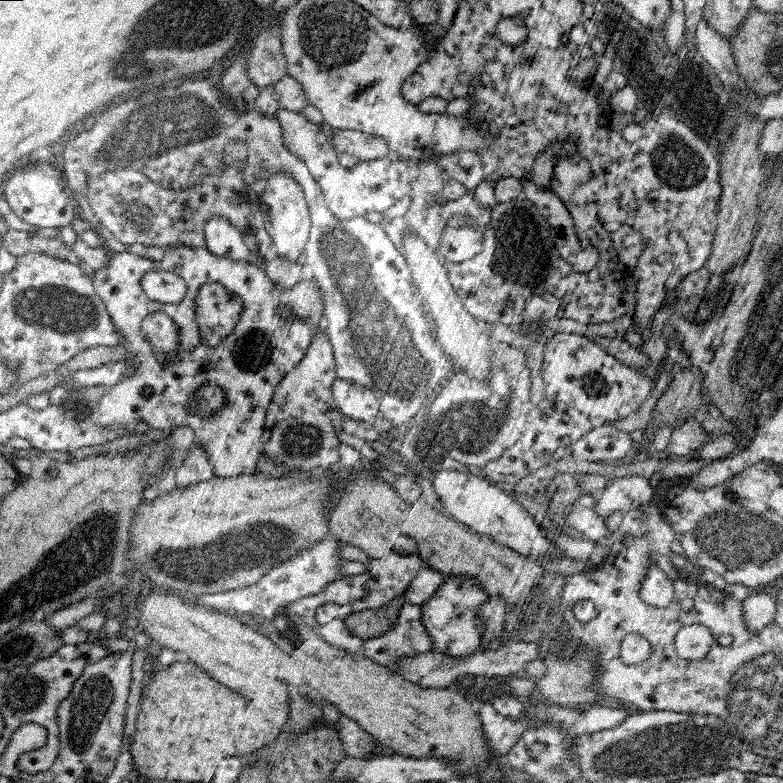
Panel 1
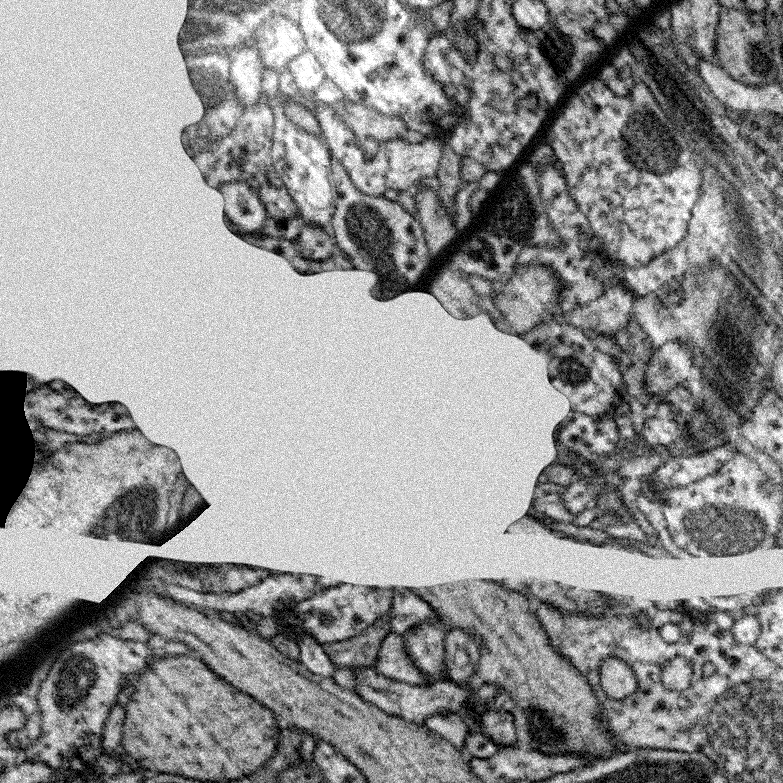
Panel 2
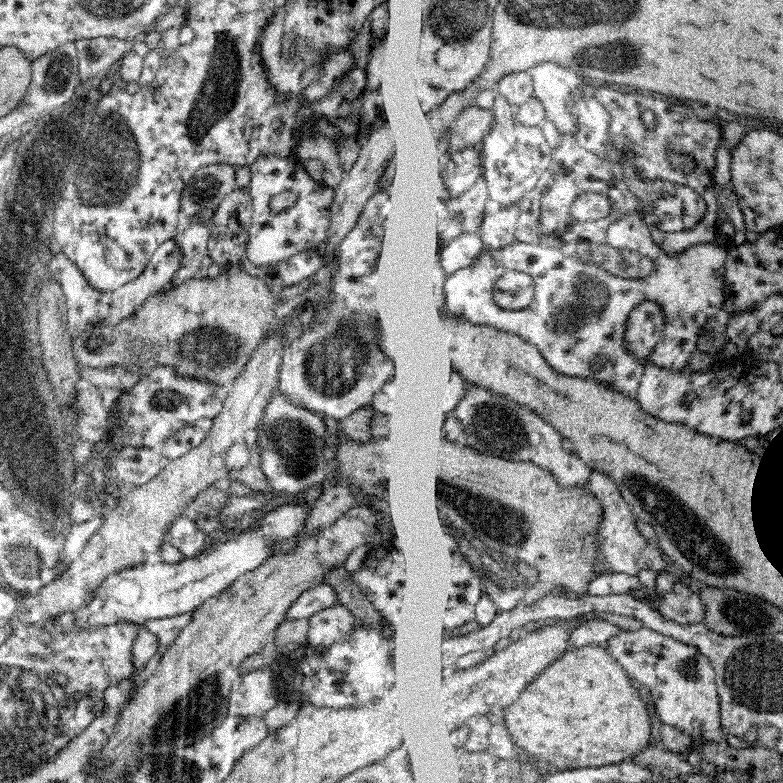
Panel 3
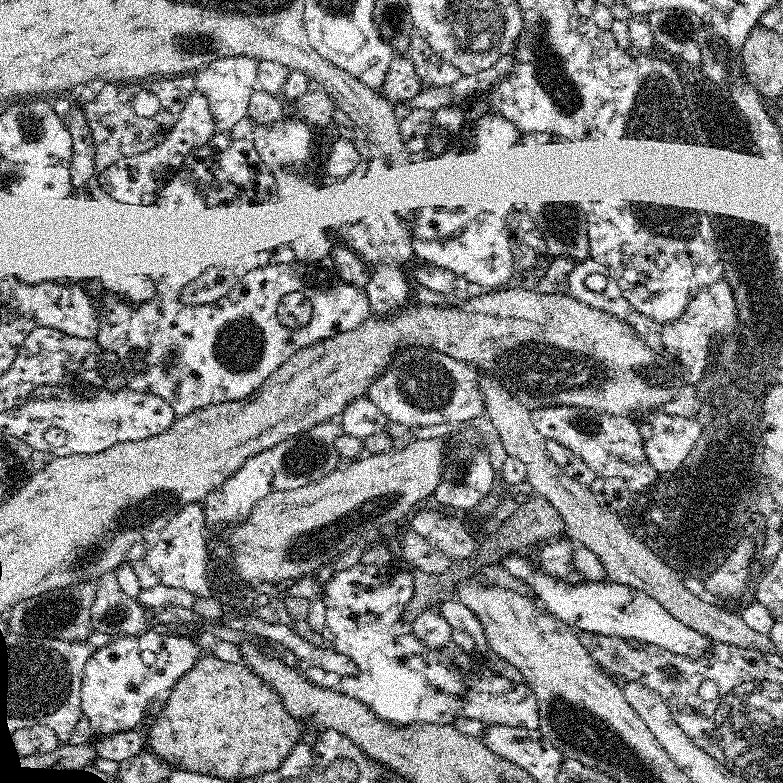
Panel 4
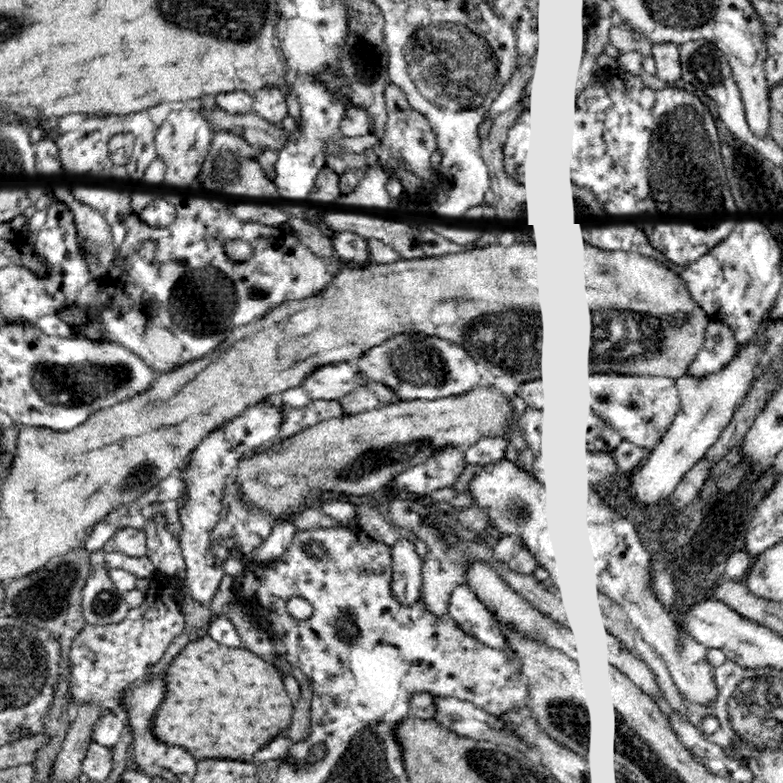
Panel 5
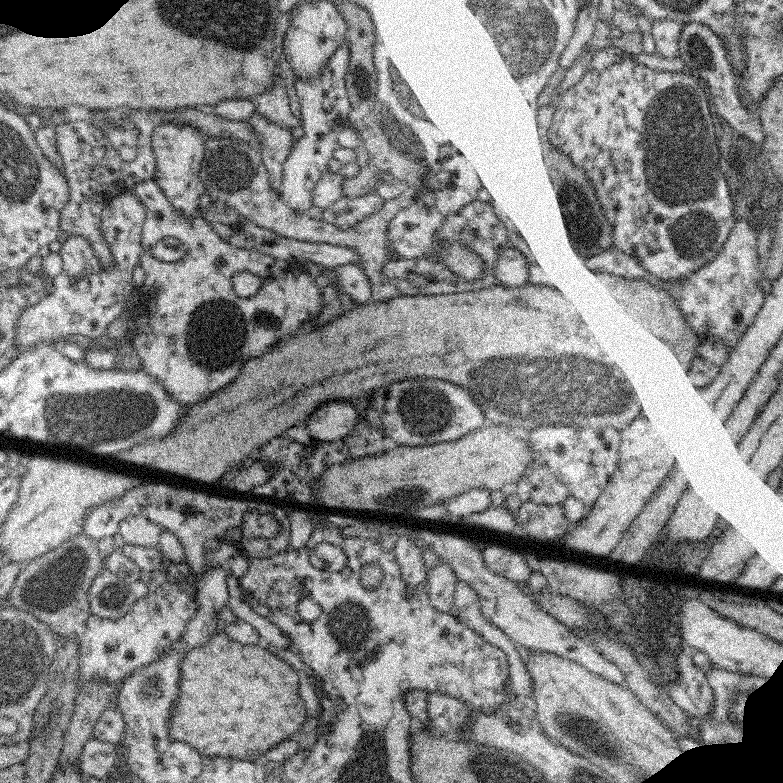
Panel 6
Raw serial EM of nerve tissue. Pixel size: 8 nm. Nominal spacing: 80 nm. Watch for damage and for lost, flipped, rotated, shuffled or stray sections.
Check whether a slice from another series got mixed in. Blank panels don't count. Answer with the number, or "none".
none

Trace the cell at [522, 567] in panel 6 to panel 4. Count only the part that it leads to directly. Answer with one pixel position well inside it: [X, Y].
[556, 560]

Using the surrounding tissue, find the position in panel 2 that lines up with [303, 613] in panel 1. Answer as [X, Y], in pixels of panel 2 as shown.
[301, 617]

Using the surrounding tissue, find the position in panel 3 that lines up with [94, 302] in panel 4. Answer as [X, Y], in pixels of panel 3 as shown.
[726, 261]

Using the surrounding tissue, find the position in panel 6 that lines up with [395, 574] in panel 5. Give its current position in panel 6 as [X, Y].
[400, 578]

